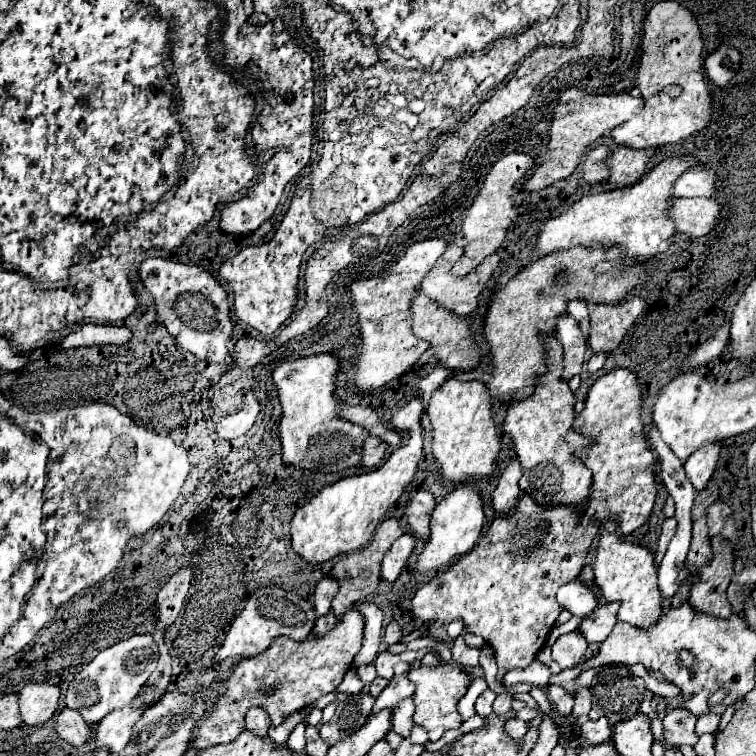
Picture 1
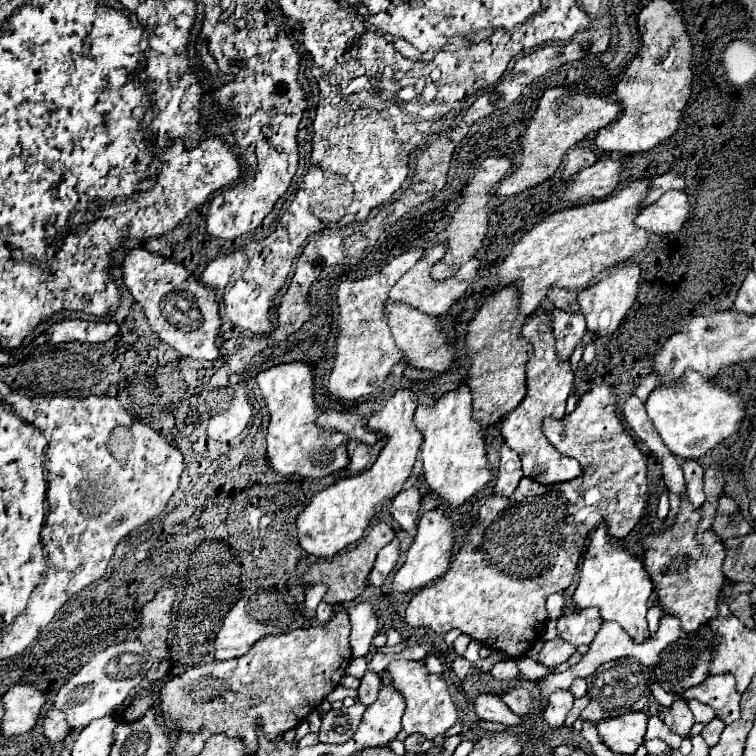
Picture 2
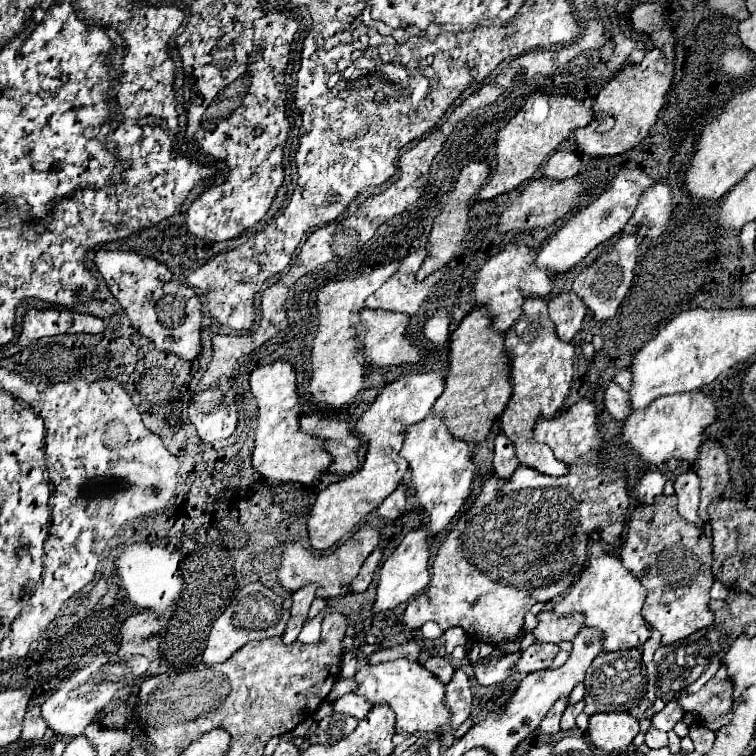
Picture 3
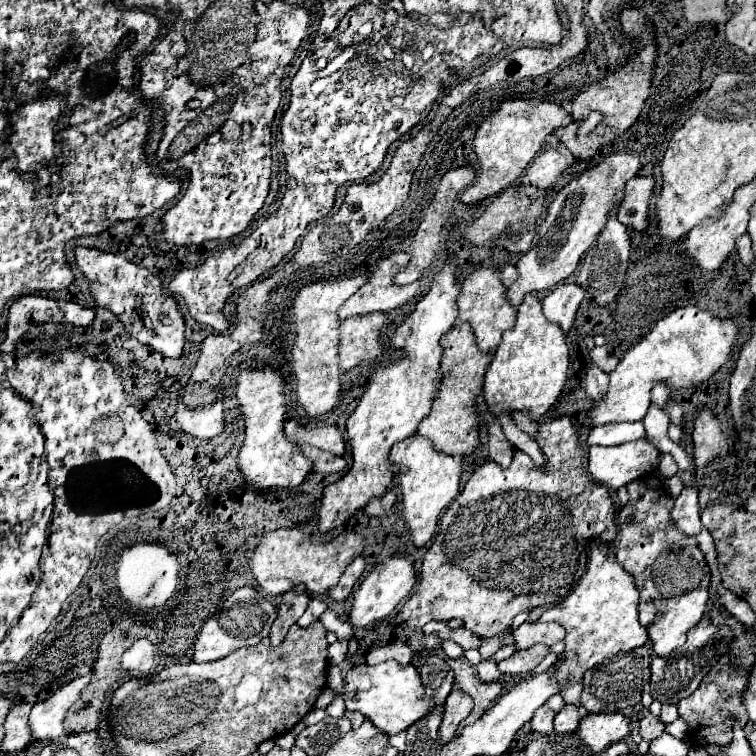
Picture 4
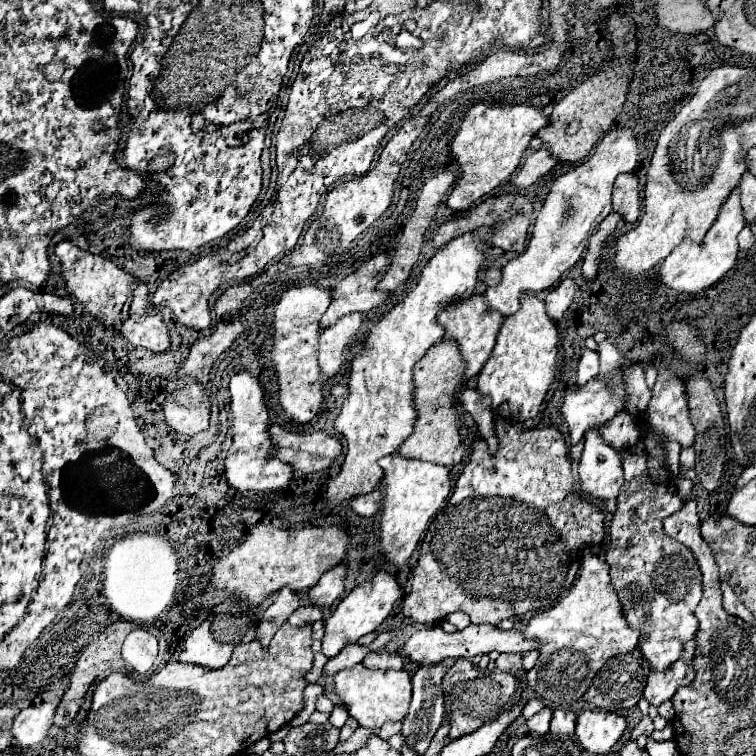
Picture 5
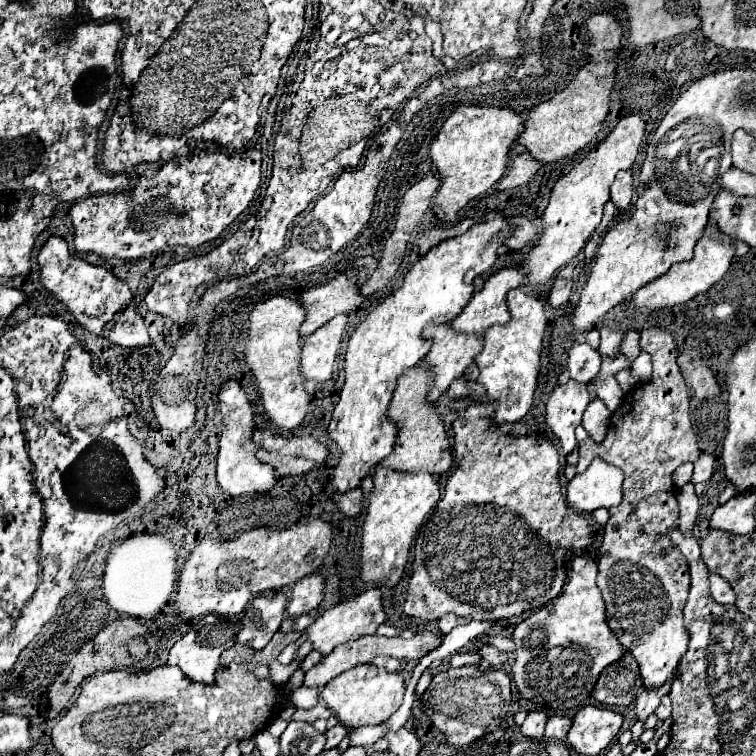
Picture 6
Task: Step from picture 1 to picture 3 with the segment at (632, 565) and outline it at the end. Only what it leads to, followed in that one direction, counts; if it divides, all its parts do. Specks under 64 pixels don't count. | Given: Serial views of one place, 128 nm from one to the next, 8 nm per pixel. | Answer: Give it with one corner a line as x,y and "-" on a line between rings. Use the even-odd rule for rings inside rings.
594,550
588,568
580,576
580,580
570,588
570,592
552,608
554,614
568,616
568,614
584,614
582,628
600,628
604,636
604,652
618,652
640,648
650,638
650,628
646,626
640,610
646,598
644,586
638,578
622,566
620,558
604,552

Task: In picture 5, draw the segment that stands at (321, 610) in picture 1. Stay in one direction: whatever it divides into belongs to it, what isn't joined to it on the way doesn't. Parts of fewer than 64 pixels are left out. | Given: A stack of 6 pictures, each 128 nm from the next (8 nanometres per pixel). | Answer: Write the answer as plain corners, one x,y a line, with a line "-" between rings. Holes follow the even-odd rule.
282,588
276,596
276,600
264,610
264,616
260,616
256,624
256,640
264,646
270,644
276,630
288,620
288,616
300,606
300,596
288,588

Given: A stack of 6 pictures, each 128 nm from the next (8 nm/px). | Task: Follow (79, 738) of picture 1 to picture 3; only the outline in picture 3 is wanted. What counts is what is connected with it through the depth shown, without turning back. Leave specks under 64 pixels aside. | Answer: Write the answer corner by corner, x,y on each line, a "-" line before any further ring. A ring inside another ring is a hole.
28,706
28,712
24,716
24,724
22,724
22,734
20,740
22,742
40,742
44,736
48,736
48,726
40,716
40,706

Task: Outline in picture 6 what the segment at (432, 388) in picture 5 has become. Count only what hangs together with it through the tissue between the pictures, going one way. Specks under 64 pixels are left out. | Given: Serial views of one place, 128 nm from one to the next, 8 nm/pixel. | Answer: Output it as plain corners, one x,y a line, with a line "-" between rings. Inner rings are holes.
424,364
406,370
398,378
398,386
394,390
394,396
390,400
388,418
396,424
398,434
394,442
394,450
390,456
386,456
380,466
392,468
394,472
432,472
434,476
444,474
452,466
452,450
450,440
446,436
446,428
436,412
434,406
426,402
428,394
428,372
424,372

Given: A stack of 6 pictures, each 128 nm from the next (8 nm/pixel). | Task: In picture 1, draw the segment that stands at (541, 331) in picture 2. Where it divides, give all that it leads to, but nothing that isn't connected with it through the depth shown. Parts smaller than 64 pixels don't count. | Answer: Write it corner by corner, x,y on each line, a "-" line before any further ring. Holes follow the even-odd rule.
540,334
540,340
544,340
548,362
552,364
552,370
548,366
548,372
538,378
540,382
536,384
534,394
530,398
518,404
512,404
508,408
508,416
502,428
512,438
516,456
522,462
522,478
520,478
522,492
528,492
538,504
582,506
586,504
588,494
590,494
592,472
572,452
578,446
588,444
590,440
584,438
582,434
572,432
574,394
568,388
568,382
560,376
562,344
550,334

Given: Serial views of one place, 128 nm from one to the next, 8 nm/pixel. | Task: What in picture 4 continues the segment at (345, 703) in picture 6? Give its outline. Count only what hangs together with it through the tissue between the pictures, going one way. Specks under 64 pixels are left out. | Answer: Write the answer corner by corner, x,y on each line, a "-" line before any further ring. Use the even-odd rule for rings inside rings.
388,660
376,666
358,664
352,666
344,676
344,698
348,710
360,710
384,734
392,736
406,730
410,724
428,714
434,700
424,702
424,688
420,676
412,664
400,666
396,660

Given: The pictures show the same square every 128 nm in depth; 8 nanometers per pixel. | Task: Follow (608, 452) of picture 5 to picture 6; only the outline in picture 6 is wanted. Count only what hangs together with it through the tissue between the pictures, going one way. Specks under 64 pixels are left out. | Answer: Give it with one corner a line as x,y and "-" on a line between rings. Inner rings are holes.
592,400
590,406
586,408
584,412
584,418
582,418
582,426
586,428
588,436
594,438
596,442
602,440
606,436
606,430
608,430
608,424
610,424
610,410
604,406
602,400
-
596,458
584,474
574,476
566,488
568,506
592,514
598,508
616,508
622,500
622,472

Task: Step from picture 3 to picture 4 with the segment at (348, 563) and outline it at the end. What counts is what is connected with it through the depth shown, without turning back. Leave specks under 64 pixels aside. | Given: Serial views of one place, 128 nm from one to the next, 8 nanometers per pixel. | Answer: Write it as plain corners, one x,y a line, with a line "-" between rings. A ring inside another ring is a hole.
280,528
262,536
260,544
254,548
254,554
248,558
246,568
252,572
258,582
258,592
264,596
284,594
296,584
304,584
308,594
324,594
338,582
348,562
362,554
362,548
364,540
354,532
344,532
330,542
316,544
298,528

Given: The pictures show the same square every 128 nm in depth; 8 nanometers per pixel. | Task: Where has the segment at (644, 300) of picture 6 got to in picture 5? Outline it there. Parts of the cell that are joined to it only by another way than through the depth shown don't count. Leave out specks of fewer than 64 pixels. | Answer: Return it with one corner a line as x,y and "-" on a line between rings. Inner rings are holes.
734,190
728,200
724,202
724,206
718,212
716,224
712,224
712,228
708,230
708,234
702,238
700,244
684,240
658,268
656,274
656,282
662,284
664,288
670,288
678,294
686,292
686,294
698,294
706,288
710,288
712,284
716,284
736,262
738,256
738,232
744,228
744,216
742,216
742,208
740,208
740,198
738,192

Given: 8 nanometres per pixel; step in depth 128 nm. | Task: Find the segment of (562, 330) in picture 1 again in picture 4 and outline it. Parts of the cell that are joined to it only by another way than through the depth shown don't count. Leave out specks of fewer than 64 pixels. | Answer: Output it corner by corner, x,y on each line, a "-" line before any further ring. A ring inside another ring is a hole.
558,284
542,302
542,312
544,316
558,324
564,332
570,330
572,322
574,322
574,316
576,316
576,310
580,306
584,298
584,292
578,284

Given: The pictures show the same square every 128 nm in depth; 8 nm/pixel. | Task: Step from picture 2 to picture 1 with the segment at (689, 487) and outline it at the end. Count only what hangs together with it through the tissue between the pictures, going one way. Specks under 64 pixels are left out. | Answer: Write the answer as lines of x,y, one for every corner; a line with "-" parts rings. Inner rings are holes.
720,442
716,444
706,444
702,448
698,448
686,462
684,462
684,470
686,470
686,476
688,480
692,482
692,486
702,492
706,488
706,482
710,480
714,468
716,468
716,462
718,462
718,456
720,456

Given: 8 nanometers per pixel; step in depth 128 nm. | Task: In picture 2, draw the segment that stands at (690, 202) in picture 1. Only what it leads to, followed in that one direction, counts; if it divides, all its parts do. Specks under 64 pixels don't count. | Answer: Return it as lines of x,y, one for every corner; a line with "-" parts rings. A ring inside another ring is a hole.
682,190
664,192
654,204
646,206
634,220
636,228
642,228
652,234
670,234
678,232
686,222
690,212
688,198

